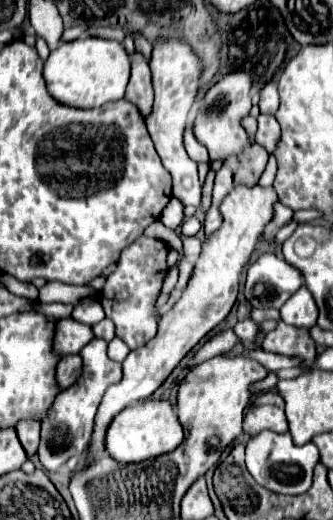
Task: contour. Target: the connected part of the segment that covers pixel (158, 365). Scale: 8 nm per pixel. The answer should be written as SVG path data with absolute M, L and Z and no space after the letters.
M236 187L222 203L230 205L236 213L222 213L224 223L222 227L206 237L202 243L202 253L200 259L194 267L192 279L188 287L184 289L182 297L176 301L176 305L166 311L160 321L158 321L158 333L154 339L150 339L146 345L140 349L134 349L128 353L124 359L124 379L118 385L112 385L108 393L104 395L104 401L100 403L98 415L96 415L96 433L92 441L92 451L90 457L94 457L100 449L104 449L104 433L108 423L116 413L120 413L124 407L142 401L150 397L162 383L164 379L172 373L172 369L180 363L180 359L208 333L212 331L220 321L226 319L230 313L236 295L238 295L238 281L240 281L240 271L248 263L252 251L258 245L258 239L266 227L266 223L272 219L272 205L276 201L276 193L272 187L262 189L262 187Z

